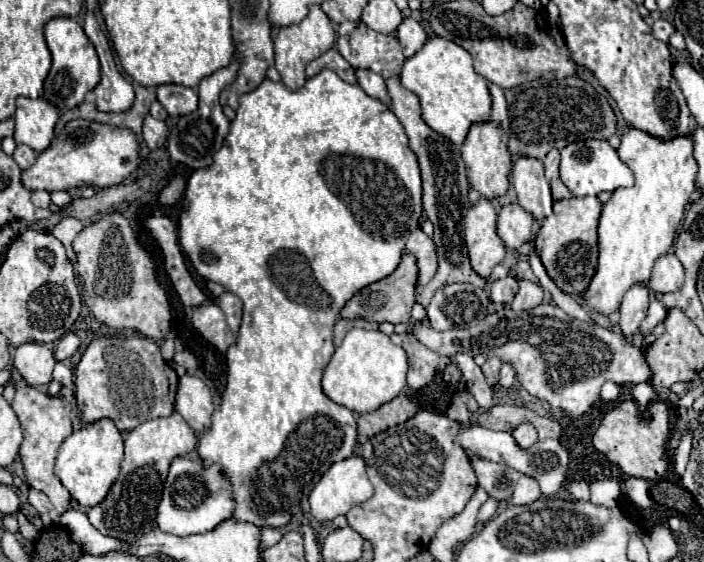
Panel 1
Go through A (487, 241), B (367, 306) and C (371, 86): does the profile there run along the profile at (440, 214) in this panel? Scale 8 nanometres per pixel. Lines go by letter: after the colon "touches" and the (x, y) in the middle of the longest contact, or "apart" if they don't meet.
A: touches (467, 247)
B: touches (416, 295)
C: touches (388, 93)

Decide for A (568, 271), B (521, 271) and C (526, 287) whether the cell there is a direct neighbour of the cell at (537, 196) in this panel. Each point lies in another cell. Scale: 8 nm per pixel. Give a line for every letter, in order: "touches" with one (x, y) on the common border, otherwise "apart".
A: touches (548, 214)
B: apart
C: apart

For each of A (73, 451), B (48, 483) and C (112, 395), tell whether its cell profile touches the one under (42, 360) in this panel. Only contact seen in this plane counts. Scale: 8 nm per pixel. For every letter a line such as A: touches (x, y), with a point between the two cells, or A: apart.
A: apart
B: touches (33, 385)
C: apart

